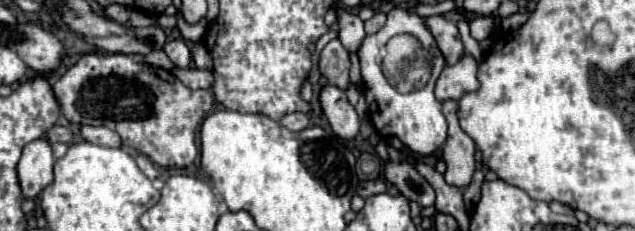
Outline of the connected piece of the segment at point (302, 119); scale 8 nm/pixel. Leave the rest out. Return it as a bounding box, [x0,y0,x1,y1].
[281,113,309,131]

